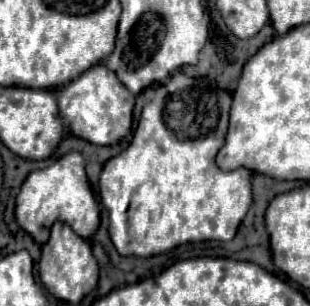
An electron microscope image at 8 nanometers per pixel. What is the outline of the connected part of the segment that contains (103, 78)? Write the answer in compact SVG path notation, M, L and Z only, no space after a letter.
M96 64L60 90L58 109L66 133L98 146L112 146L132 128L134 96L128 92L128 88L124 88L124 84L120 84L112 70L108 70L104 64Z

